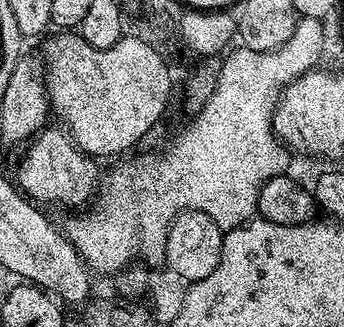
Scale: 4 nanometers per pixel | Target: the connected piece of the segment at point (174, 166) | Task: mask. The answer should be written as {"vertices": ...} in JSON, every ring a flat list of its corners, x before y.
{"vertices":[[297,18,296,28,293,29,290,39,276,51,255,52,253,49,248,49,241,45,237,46,236,49,237,51,229,50,227,54,223,56,222,78,218,81,214,93,207,99,206,105,195,112,195,115,191,118,193,120,177,136,176,134,171,136,162,148,155,150,152,153,137,154,136,156,133,156,135,157,134,159,116,166,109,175,107,172,107,175,101,182,97,197,93,202,93,205,95,204,94,207,90,211,85,210,84,212,81,212,80,214,82,215,72,218,67,225,64,225,66,236,71,243,75,245,76,251,84,259,89,270,92,270,93,272,98,271,100,273,108,273,108,275,115,275,125,269,125,267,136,262,147,264,154,261,161,262,165,258,165,243,167,243,169,227,175,217,178,216,178,214,182,214,184,211,196,210,206,213,206,215,209,215,212,221,214,221,217,227,224,233,240,227,241,224,248,222,249,219,257,214,258,193,261,192,262,185,272,177,285,174,290,169,288,167,290,165,290,157,292,157,291,152,289,151,289,148,285,147,284,144,276,138,276,135,272,131,274,100,277,98,278,92,287,87,292,80,302,77,319,64,316,62,318,62,319,59,322,59,322,56,324,55,322,22,319,19]]}

